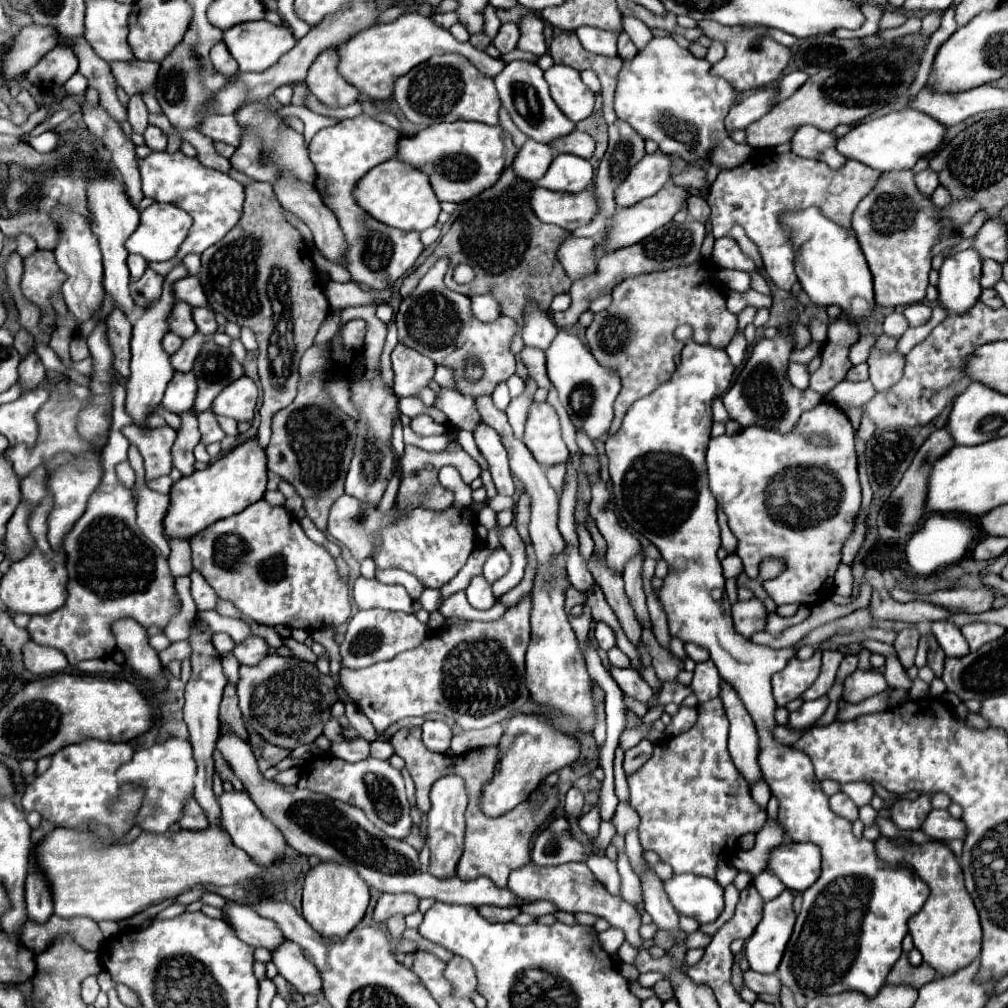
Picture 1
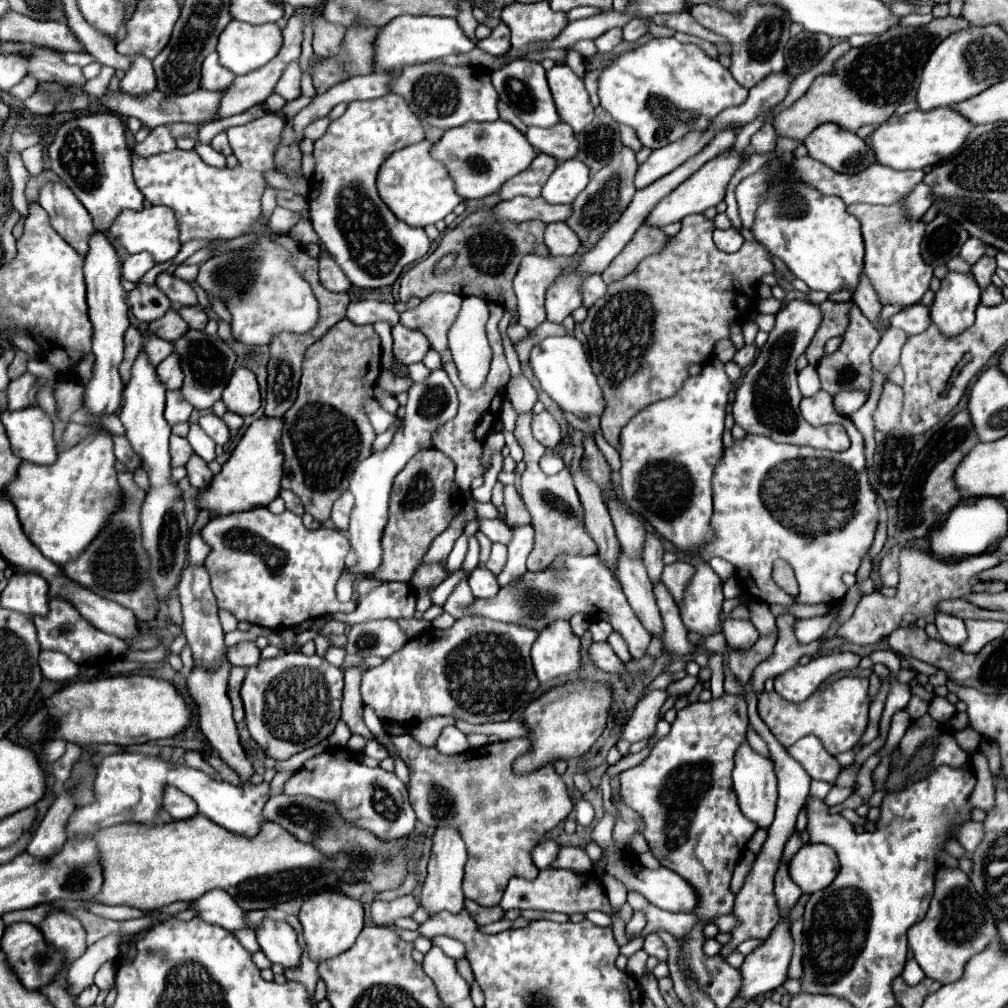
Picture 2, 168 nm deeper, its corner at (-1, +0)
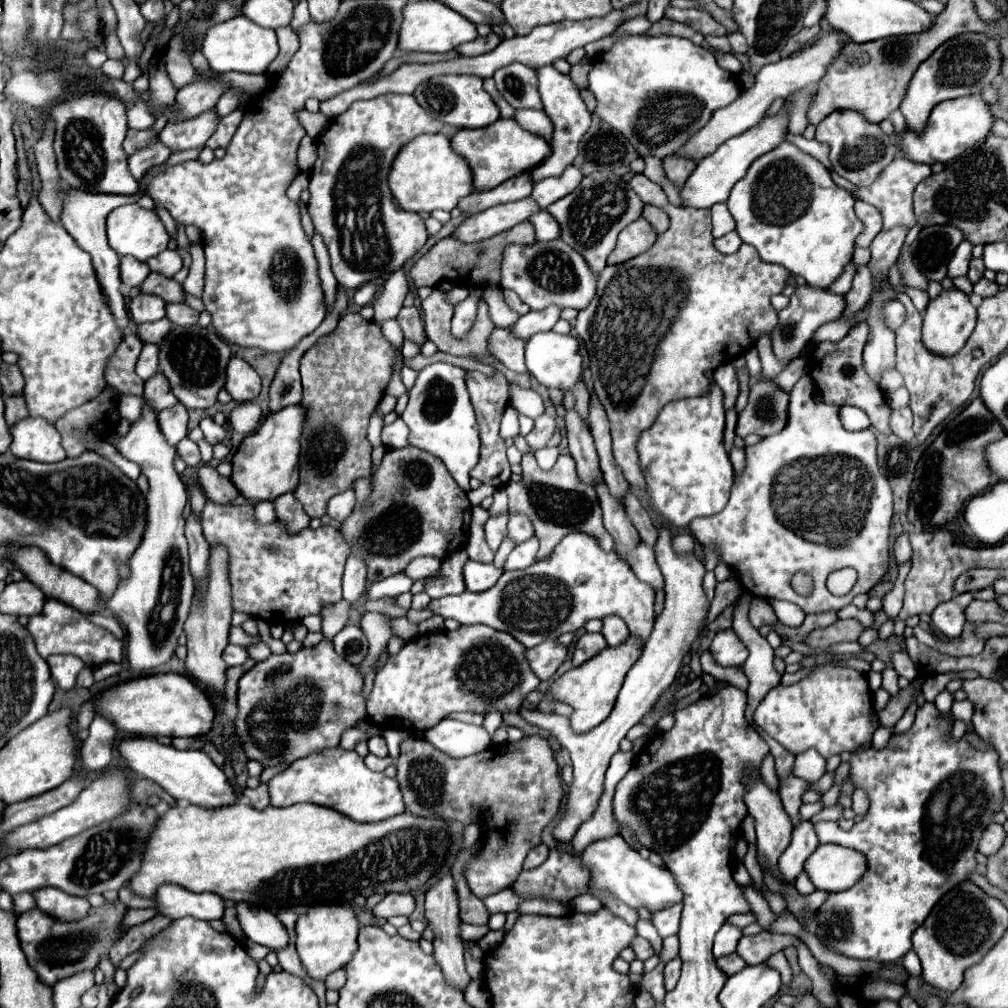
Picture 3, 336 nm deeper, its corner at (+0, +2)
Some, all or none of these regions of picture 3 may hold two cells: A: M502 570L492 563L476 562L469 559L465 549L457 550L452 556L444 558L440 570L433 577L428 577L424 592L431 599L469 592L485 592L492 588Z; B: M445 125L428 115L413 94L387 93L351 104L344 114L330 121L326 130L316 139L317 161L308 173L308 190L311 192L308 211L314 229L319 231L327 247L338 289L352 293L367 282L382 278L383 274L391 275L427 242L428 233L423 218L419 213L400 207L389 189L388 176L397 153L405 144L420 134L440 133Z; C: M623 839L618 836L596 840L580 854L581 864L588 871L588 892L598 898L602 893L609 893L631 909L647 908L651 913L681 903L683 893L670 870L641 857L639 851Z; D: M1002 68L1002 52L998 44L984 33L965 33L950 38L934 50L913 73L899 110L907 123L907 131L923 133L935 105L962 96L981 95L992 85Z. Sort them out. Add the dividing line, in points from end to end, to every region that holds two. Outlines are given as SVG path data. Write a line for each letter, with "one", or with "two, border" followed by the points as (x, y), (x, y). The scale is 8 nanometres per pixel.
A: two, border (469, 559), (461, 569), (466, 588)
B: one
C: one
D: one

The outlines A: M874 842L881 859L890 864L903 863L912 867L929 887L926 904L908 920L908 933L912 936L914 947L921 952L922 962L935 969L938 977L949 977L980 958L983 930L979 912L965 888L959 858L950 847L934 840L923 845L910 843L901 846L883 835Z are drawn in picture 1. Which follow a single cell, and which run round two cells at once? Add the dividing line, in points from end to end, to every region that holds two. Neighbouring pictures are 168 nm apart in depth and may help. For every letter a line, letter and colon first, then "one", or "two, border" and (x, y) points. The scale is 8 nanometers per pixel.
A: one

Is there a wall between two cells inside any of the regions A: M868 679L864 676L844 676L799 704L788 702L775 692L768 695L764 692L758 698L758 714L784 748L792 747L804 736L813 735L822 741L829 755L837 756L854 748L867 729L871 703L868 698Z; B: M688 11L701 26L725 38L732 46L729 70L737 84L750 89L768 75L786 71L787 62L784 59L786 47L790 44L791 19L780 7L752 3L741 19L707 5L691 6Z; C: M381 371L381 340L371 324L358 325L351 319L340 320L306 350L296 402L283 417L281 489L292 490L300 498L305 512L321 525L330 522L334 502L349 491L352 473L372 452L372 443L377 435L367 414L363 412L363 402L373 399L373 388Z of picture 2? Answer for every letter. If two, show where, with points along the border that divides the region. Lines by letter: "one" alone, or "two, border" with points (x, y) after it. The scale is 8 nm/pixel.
A: one
B: one
C: one

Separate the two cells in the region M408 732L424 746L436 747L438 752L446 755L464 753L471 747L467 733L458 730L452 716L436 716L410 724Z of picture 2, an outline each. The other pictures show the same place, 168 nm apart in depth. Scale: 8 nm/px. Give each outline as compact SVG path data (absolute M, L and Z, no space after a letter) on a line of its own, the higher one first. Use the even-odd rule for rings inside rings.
M436 716L422 720L420 723L410 724L408 732L424 746L435 747L435 742L440 732L448 725L455 725L452 716Z
M448 725L440 732L436 739L435 747L438 752L446 755L464 753L471 747L468 744L467 733L458 730L455 725Z

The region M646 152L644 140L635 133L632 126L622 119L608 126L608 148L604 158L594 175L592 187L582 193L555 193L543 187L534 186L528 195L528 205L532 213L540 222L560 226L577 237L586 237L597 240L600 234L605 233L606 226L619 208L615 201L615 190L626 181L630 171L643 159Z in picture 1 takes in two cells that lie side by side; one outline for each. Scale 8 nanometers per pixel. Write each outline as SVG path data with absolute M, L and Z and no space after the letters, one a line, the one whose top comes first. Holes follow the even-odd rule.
M618 119L614 124L608 126L608 148L595 172L594 183L592 183L592 193L596 198L597 211L591 222L572 232L574 236L597 240L600 234L605 233L610 218L619 209L615 201L615 190L618 190L619 185L626 181L630 171L643 159L645 154L644 140L635 133L632 126L627 125L622 119Z
M534 186L528 195L528 205L540 222L560 226L569 233L591 222L597 211L592 187L582 193L569 194Z

